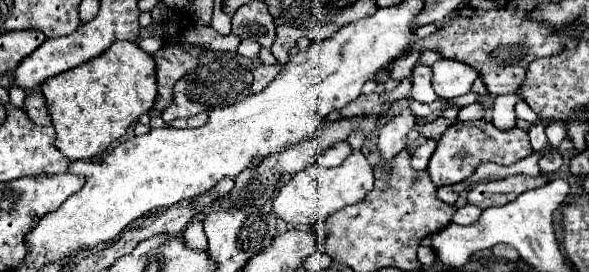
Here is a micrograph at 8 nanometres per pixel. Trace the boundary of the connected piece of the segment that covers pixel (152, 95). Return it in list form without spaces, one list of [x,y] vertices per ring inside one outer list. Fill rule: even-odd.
[[[114,42],[104,54],[86,64],[72,68],[68,72],[56,74],[48,78],[42,86],[42,94],[46,96],[46,106],[52,116],[52,126],[56,130],[56,146],[58,150],[72,160],[90,160],[106,152],[106,148],[126,134],[126,130],[152,106],[158,98],[156,86],[156,62],[150,54],[140,50],[136,42]]]

